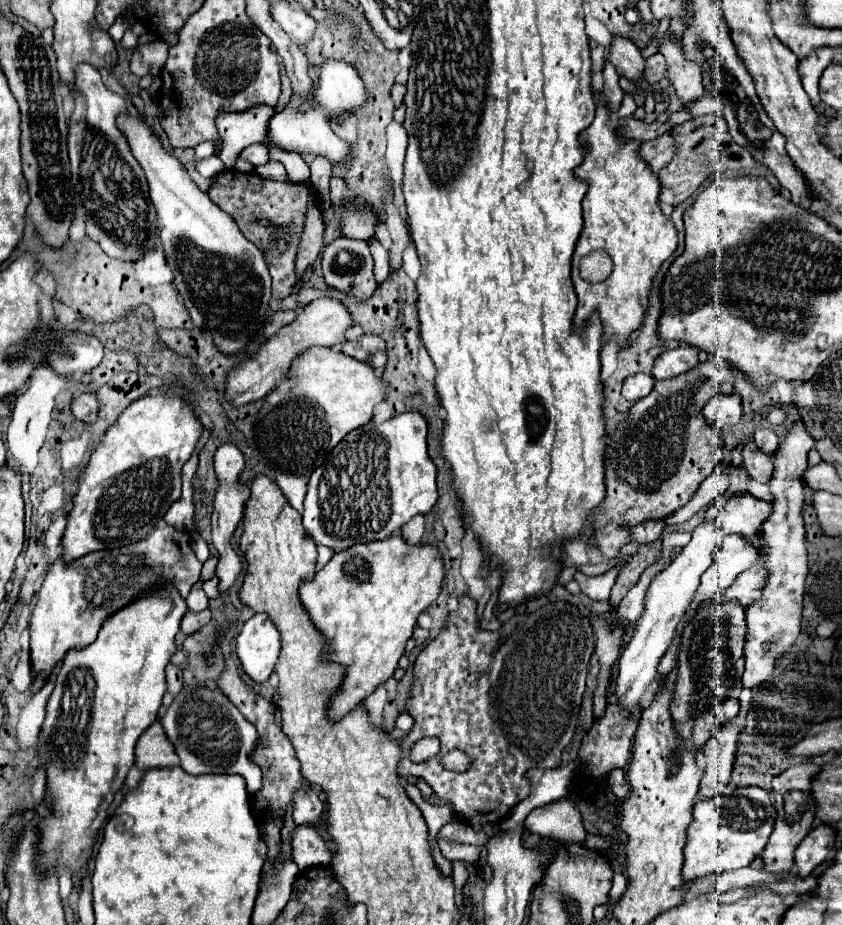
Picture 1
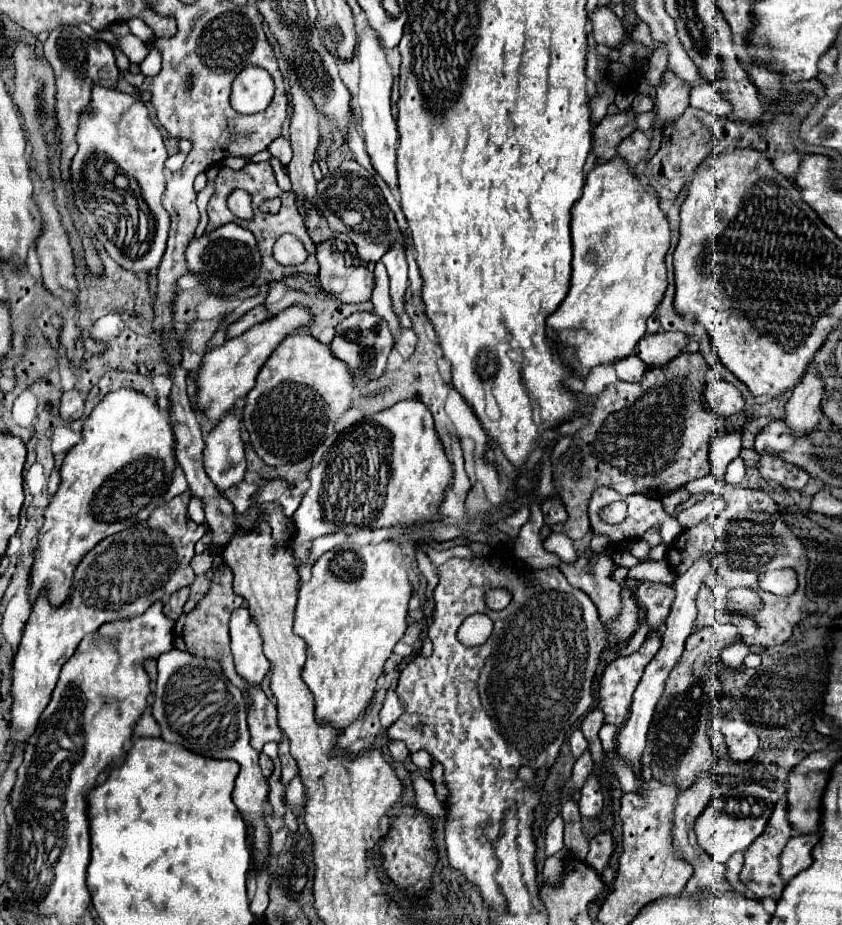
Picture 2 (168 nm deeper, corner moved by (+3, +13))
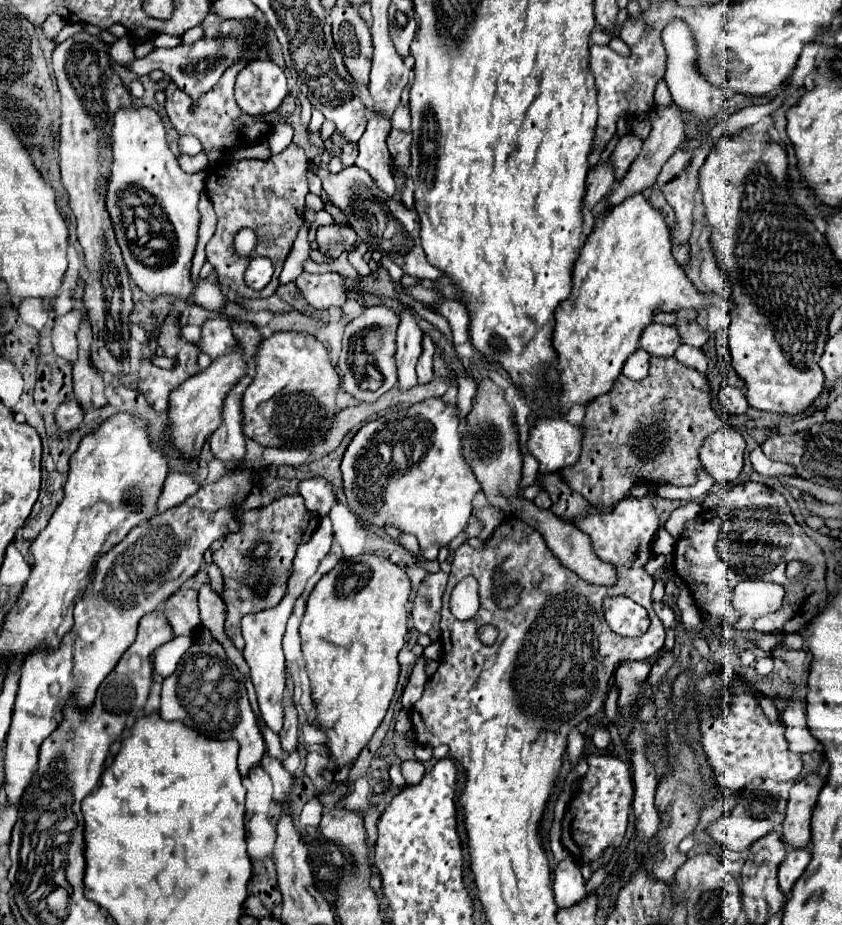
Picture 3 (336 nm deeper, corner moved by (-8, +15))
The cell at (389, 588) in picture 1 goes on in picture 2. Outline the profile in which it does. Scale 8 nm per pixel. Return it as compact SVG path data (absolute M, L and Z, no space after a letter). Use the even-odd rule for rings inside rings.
M389 539L379 545L361 547L359 551L327 551L317 559L313 577L299 589L293 631L307 645L303 681L315 697L315 719L319 723L329 723L343 733L373 703L383 665L407 629L409 599L411 583L407 571L401 567L401 547Z

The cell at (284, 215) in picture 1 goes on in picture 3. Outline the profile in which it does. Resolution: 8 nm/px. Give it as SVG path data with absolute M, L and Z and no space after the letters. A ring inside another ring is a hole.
M290 145L278 155L272 155L268 161L262 159L244 159L234 165L226 163L214 163L208 169L206 177L206 193L214 205L214 211L218 215L218 227L210 243L206 245L206 257L212 263L214 271L220 277L220 285L230 289L232 293L238 293L242 297L256 297L258 293L250 289L244 283L244 271L248 267L248 259L234 257L232 251L232 239L234 233L238 233L242 227L250 227L258 235L258 245L252 257L262 255L268 257L274 263L274 275L270 283L260 291L260 297L270 297L278 287L278 275L282 271L282 265L286 257L292 251L292 245L296 241L298 231L304 223L304 197L308 193L308 181L306 181L306 165L308 157L304 151L296 145Z

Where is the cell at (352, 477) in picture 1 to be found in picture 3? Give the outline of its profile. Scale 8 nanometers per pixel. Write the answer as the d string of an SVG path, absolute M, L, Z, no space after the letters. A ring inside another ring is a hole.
M426 399L408 409L390 411L380 419L358 429L350 441L340 471L348 507L366 525L392 525L402 533L416 535L424 559L434 561L442 545L458 537L470 521L472 497L478 493L478 481L462 457L462 437L458 435L458 409L448 407L442 399Z

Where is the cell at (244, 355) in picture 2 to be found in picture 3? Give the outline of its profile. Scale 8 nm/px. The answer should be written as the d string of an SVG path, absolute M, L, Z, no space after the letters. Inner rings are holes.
M234 349L228 355L214 359L204 371L198 371L194 377L190 377L190 381L174 391L168 409L168 433L172 437L172 443L182 451L184 457L198 457L206 437L222 425L222 407L226 393L246 375L246 371L248 365L244 361L244 353L240 349Z

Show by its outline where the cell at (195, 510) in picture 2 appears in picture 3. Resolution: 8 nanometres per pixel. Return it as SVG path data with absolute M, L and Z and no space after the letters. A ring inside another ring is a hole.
M322 477L300 481L298 493L304 497L306 509L310 509L312 513L318 513L322 517L328 515L330 507L336 503L336 493L334 493L332 485L328 481L324 481Z

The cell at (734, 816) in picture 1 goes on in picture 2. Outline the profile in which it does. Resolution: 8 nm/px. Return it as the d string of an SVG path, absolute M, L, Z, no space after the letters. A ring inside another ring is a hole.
M741 785L731 789L727 795L711 799L703 815L695 823L697 843L719 863L725 863L733 853L745 851L765 829L773 811L771 791L761 785Z

